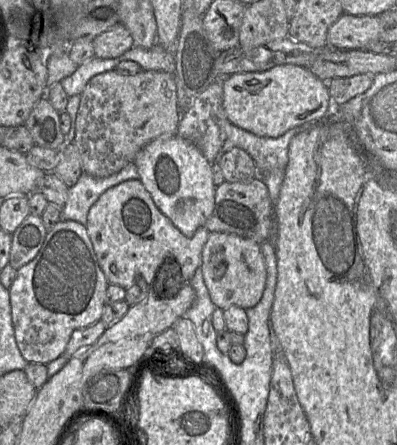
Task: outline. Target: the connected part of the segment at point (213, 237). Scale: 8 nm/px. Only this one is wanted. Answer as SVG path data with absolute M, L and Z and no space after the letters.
M210 232L202 250L201 269L213 304L224 310L230 306L254 307L261 299L267 279L260 243L226 232Z

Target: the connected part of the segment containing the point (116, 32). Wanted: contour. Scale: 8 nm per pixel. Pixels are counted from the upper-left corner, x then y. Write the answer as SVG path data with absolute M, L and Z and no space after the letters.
M121 23L115 24L93 40L95 56L117 58L134 46L130 31Z

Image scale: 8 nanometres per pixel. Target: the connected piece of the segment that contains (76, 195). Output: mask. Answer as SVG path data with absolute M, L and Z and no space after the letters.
M134 162L106 178L95 178L83 172L77 183L68 190L66 203L61 210L61 219L86 226L90 208L106 190L124 181L137 179L139 174Z

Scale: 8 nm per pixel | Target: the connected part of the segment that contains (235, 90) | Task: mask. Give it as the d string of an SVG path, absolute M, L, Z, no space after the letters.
M284 64L266 71L241 72L223 78L223 107L232 124L260 137L277 138L304 123L326 120L333 102L327 84L309 69L299 65Z

